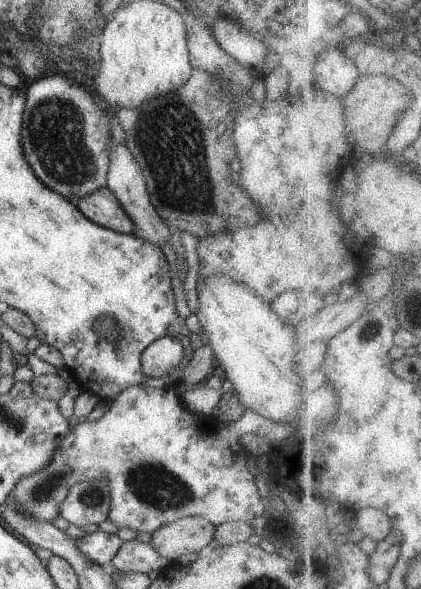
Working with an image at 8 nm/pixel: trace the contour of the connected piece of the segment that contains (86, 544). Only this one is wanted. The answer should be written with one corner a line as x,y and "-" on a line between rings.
98,530
92,534
86,534
80,539
74,540
78,551
92,559
92,563
108,568
112,557
120,551
120,547
124,545
124,541
116,534
104,533

